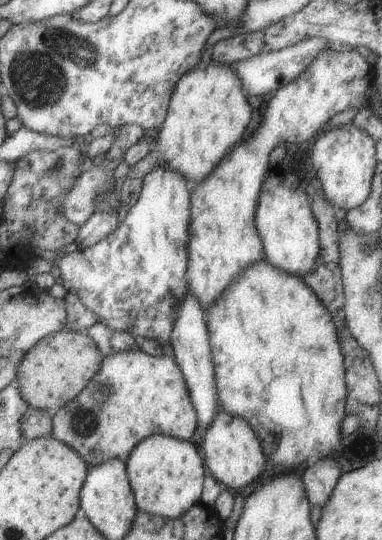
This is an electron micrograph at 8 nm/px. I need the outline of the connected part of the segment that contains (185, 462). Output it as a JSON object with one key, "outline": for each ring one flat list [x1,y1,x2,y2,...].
{"outline":[[159,434,143,438,125,460,137,507,156,516,175,519,201,502,203,480,208,472,199,444]]}

